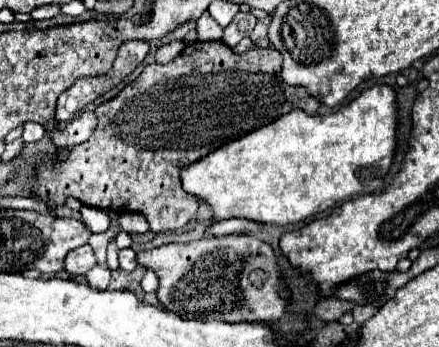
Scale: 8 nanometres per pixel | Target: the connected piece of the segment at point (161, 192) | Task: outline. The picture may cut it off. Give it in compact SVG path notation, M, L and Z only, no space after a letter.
M194 42L168 64L148 64L144 72L128 84L116 98L96 106L94 114L98 126L92 136L76 144L66 158L60 154L46 154L36 158L36 178L32 184L34 196L48 206L64 206L66 198L78 198L82 204L116 210L140 212L148 218L150 230L174 232L196 216L198 198L188 196L180 186L180 168L196 162L212 150L262 128L294 108L316 114L320 102L300 86L288 86L280 78L282 54L274 48L250 48L244 54L234 54L224 42Z

